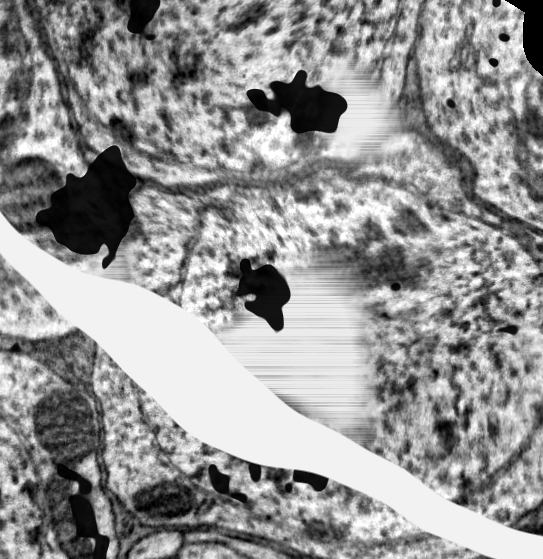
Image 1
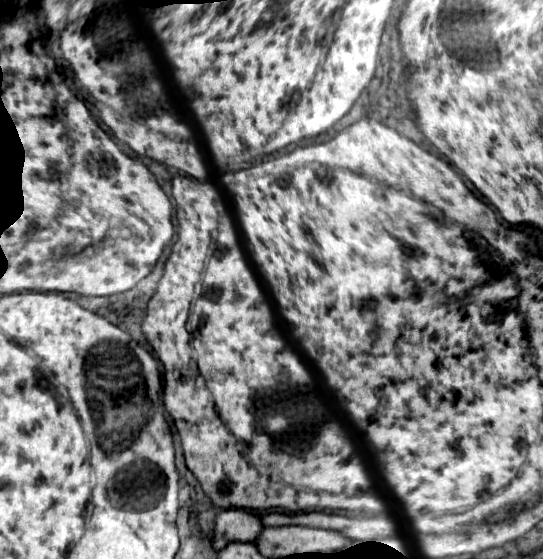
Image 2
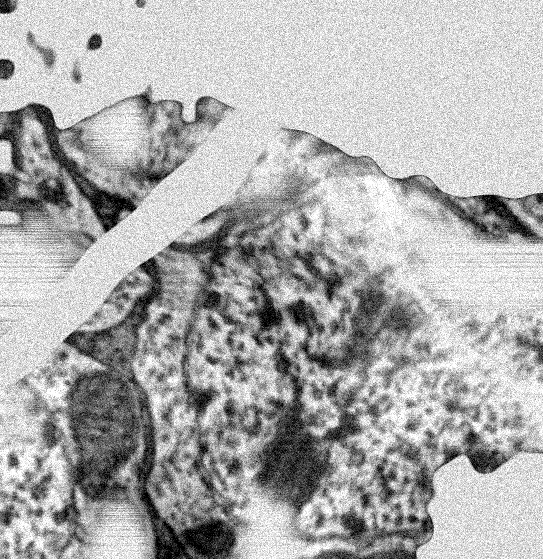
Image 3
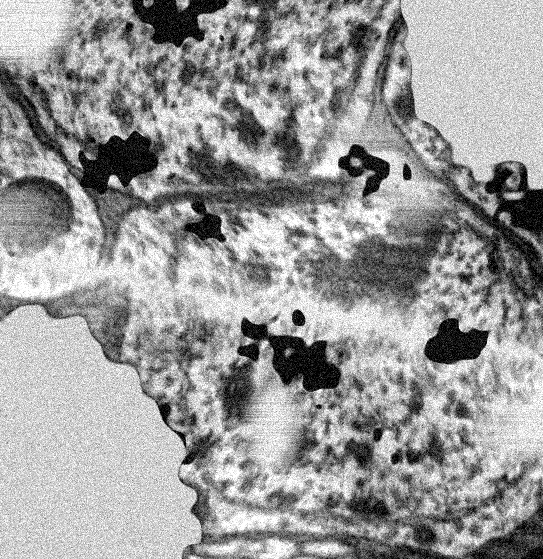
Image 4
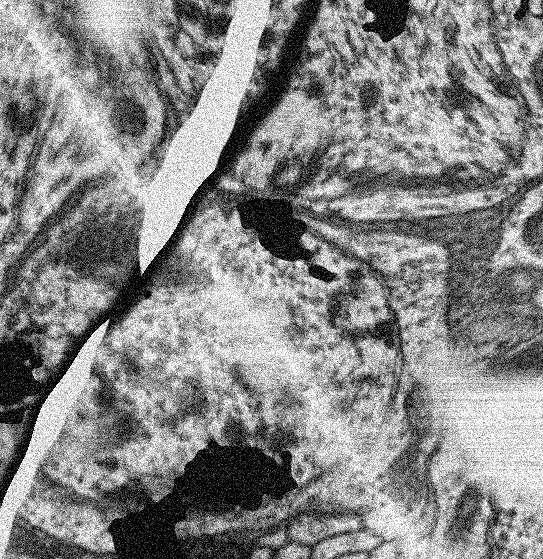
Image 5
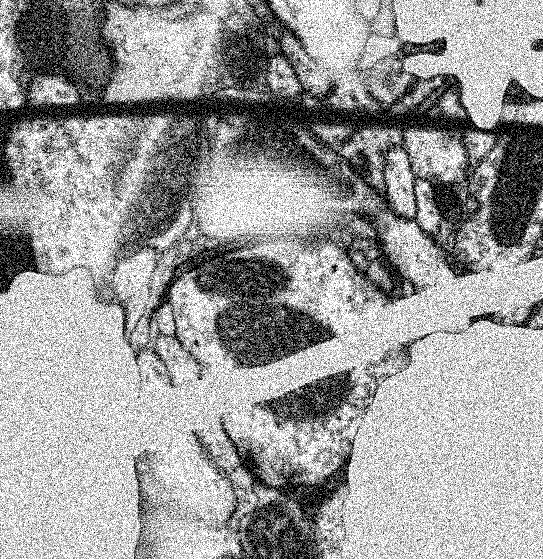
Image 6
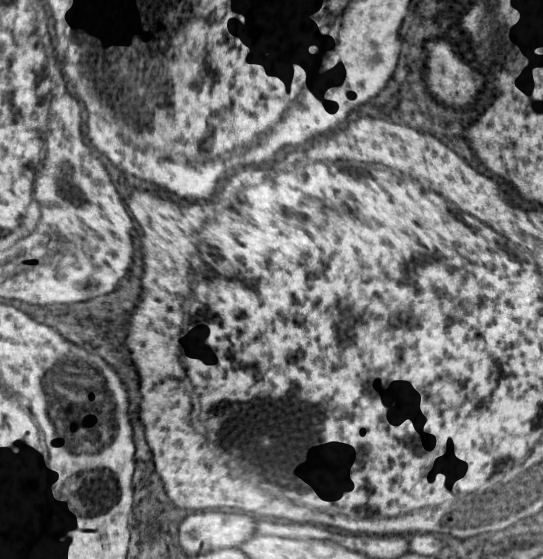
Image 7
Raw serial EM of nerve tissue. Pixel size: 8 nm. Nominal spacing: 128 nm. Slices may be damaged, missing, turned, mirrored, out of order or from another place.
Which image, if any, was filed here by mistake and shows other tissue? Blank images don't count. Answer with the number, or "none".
6

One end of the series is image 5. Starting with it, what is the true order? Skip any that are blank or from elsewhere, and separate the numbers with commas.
5, 4, 1, 3, 2, 7

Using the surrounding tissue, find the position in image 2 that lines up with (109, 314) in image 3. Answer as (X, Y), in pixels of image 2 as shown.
(120, 271)

